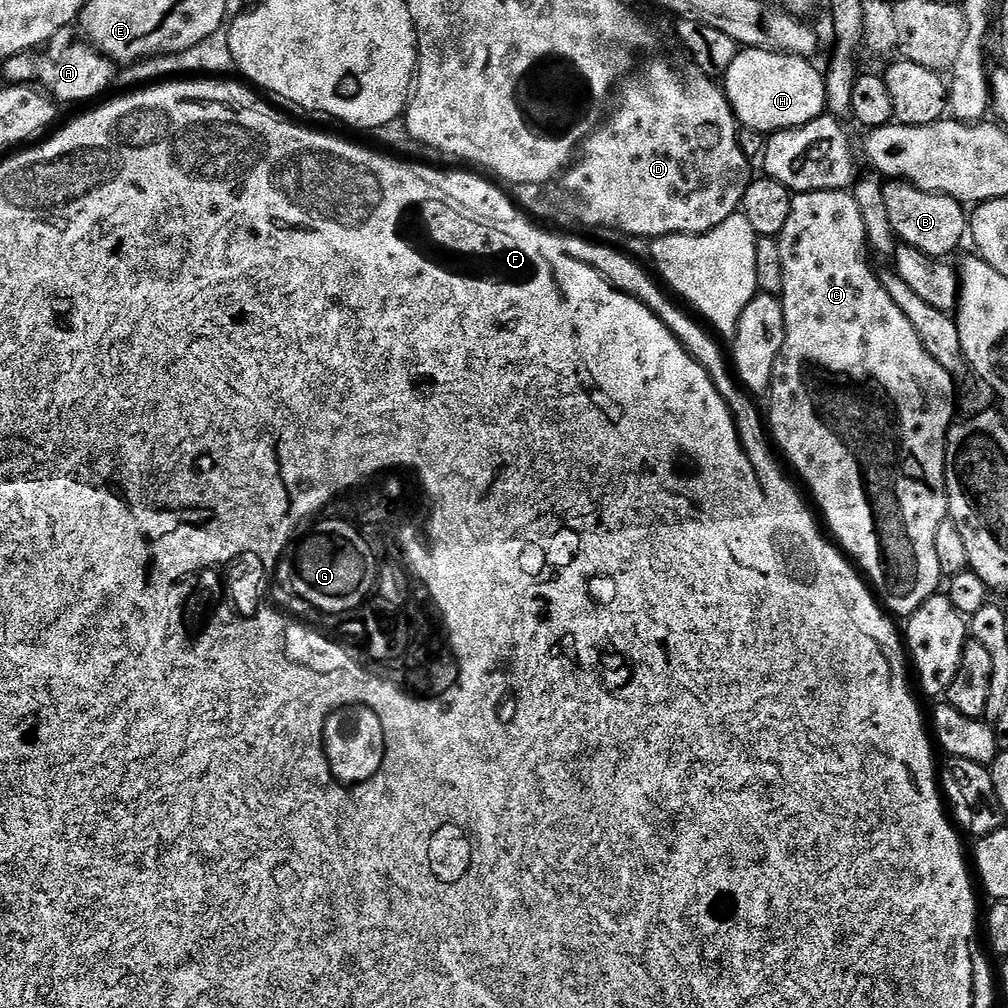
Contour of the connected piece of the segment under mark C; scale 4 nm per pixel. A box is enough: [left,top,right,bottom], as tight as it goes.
[766,191,958,618]

